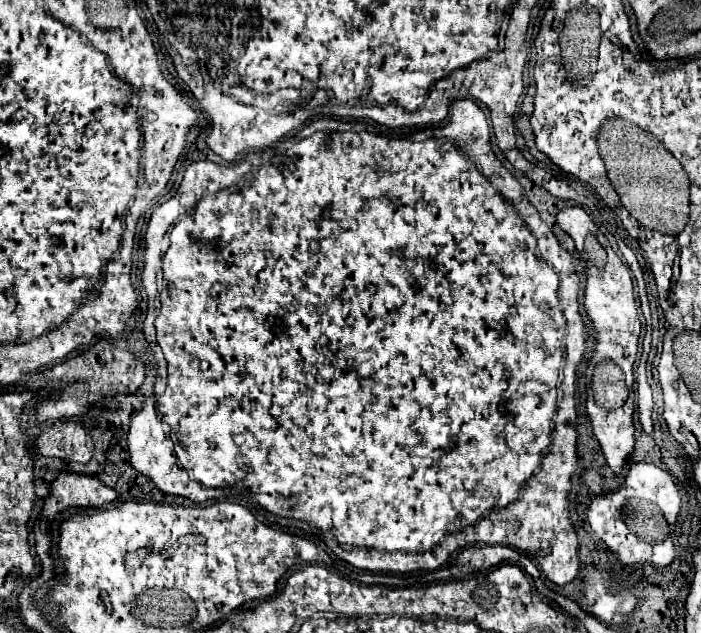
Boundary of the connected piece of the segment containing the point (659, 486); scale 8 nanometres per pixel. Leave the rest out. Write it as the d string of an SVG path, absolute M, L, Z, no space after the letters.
M637 462L631 466L625 484L619 492L597 496L589 502L589 524L593 532L615 552L621 564L639 564L649 562L655 566L669 566L675 558L675 544L671 534L681 512L681 496L669 472Z

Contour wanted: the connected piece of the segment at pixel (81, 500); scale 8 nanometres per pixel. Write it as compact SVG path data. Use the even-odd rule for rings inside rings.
M61 472L49 492L51 496L43 506L43 516L49 522L69 508L101 508L117 498L117 492L101 484L97 478L71 472Z

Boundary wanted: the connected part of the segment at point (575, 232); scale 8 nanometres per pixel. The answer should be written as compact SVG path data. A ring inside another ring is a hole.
M563 208L557 214L557 224L561 226L561 230L565 230L573 242L575 248L583 254L583 242L587 234L593 234L597 238L601 238L601 246L605 246L605 238L603 234L597 230L597 226L591 222L591 218L587 216L587 212L583 208Z

